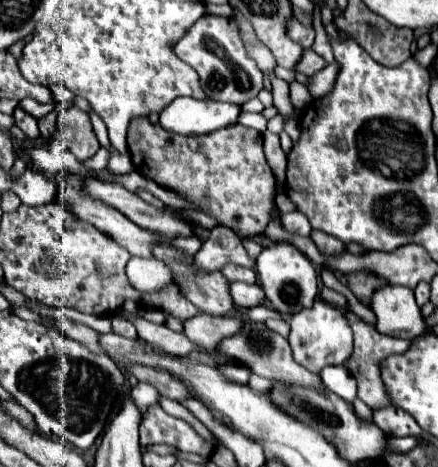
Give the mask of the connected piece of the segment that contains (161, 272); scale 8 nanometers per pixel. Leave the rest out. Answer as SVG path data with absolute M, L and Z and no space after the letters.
M129 258L125 266L125 274L129 278L129 284L141 294L155 294L175 282L173 270L161 260Z

